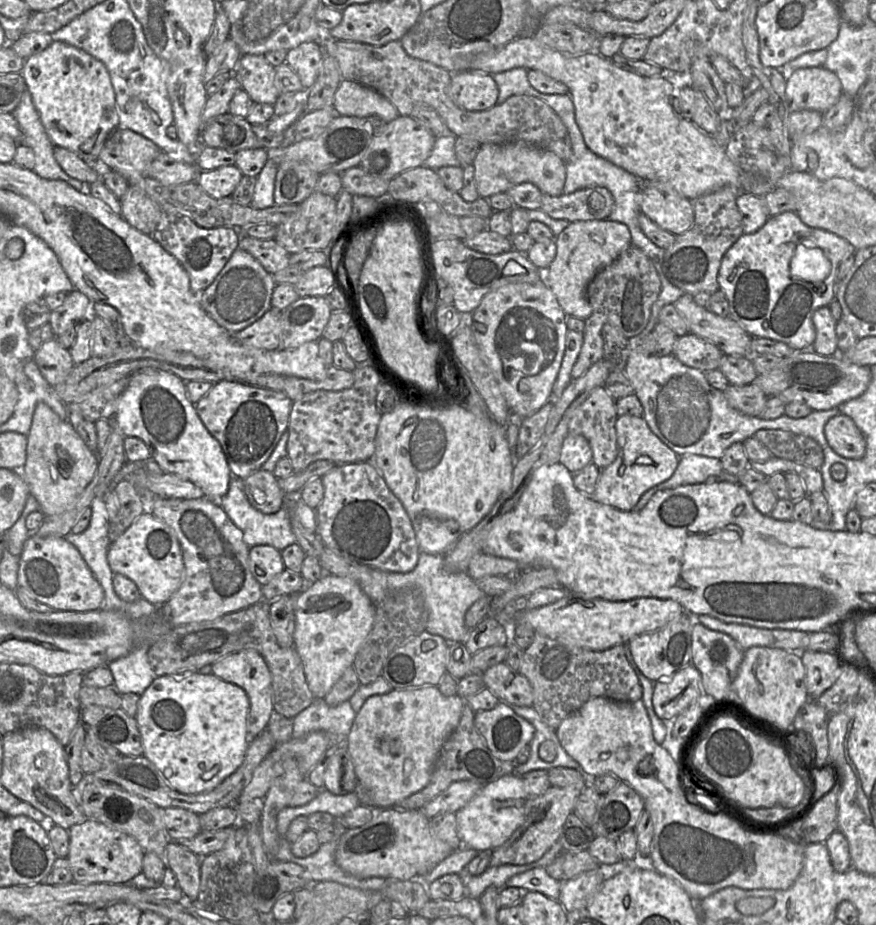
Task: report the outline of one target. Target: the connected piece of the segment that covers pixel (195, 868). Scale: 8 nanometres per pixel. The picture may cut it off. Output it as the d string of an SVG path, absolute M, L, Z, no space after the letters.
M175 841L166 847L167 867L177 878L177 887L192 901L196 900L200 889L200 856Z

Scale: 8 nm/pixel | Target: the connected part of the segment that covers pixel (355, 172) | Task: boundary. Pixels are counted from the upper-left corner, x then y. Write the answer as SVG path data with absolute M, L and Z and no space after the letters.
M360 166L349 168L341 173L343 190L351 195L370 196L373 198L387 195L389 179L374 177Z

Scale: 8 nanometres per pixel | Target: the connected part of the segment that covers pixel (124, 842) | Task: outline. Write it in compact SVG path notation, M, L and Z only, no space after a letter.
M85 820L70 827L69 853L67 859L73 882L80 884L125 884L141 873L145 854L137 841L103 823Z

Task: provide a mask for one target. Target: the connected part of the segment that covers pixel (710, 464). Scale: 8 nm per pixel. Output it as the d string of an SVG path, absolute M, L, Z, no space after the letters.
M694 454L680 456L674 474L668 480L646 491L632 511L638 512L643 509L657 491L673 489L683 485L710 482L710 480L715 480L723 472L721 460L718 458Z

